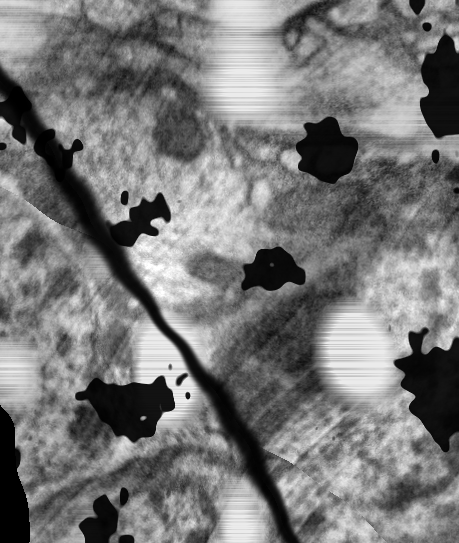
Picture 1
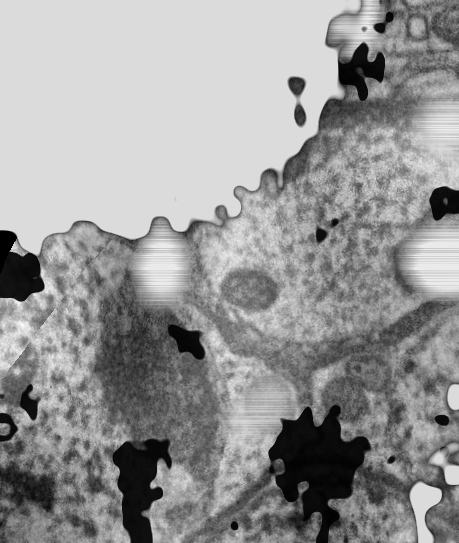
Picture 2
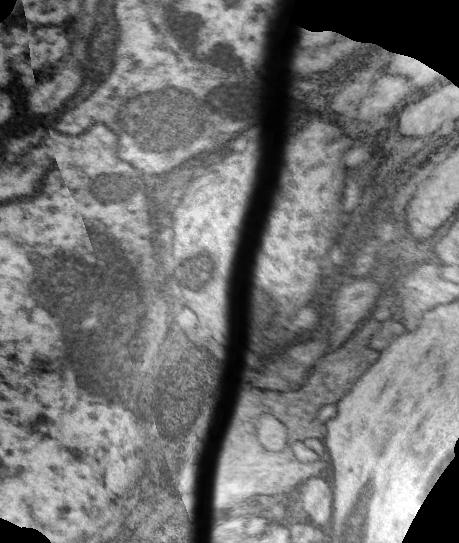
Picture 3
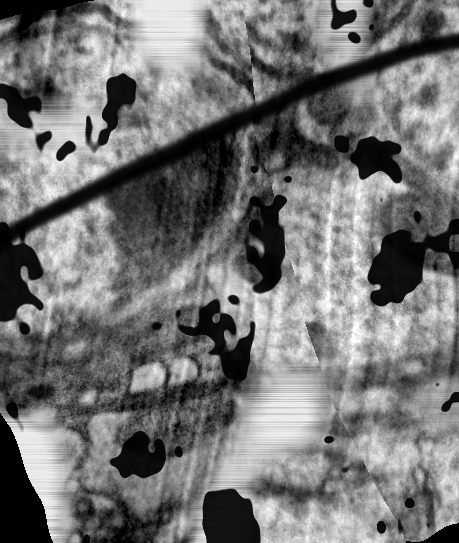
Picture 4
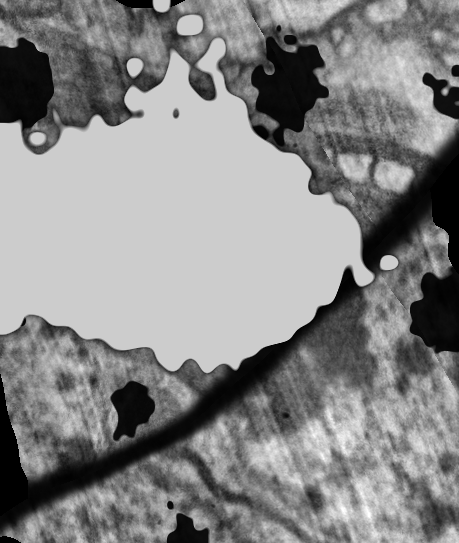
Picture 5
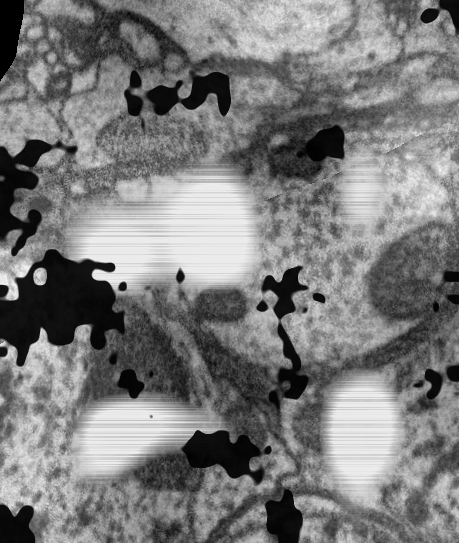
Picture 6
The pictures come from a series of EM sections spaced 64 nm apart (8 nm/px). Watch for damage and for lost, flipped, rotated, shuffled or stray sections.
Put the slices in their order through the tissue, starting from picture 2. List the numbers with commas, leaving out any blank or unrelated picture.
2, 6, 4, 5, 1, 3

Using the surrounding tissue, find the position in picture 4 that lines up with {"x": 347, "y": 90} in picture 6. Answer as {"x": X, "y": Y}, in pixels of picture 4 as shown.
{"x": 367, "y": 417}

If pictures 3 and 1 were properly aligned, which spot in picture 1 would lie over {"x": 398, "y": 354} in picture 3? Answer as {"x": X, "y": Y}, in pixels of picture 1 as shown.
{"x": 178, "y": 4}

